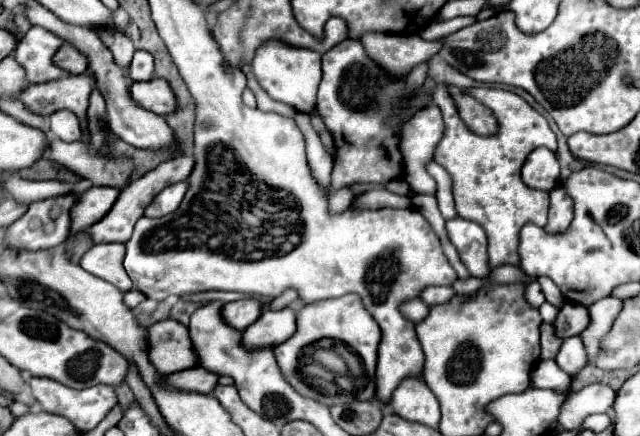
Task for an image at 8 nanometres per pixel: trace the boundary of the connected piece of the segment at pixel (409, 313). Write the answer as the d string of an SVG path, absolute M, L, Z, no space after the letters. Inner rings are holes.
M415 298L415 300L401 304L401 312L413 322L421 322L429 314L429 306L421 298Z

